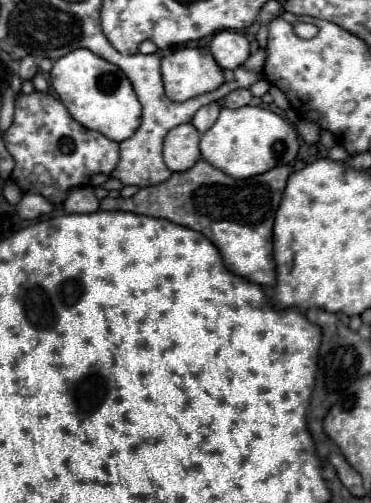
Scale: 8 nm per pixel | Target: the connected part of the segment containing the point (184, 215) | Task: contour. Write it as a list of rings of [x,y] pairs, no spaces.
[[[201,159],[191,169],[183,173],[171,173],[167,181],[143,187],[129,199],[105,197],[101,199],[101,209],[119,209],[169,219],[199,231],[219,247],[225,259],[225,267],[231,273],[241,275],[253,283],[273,287],[277,277],[273,261],[273,219],[289,175],[289,165],[277,165],[251,179],[233,179]]]

